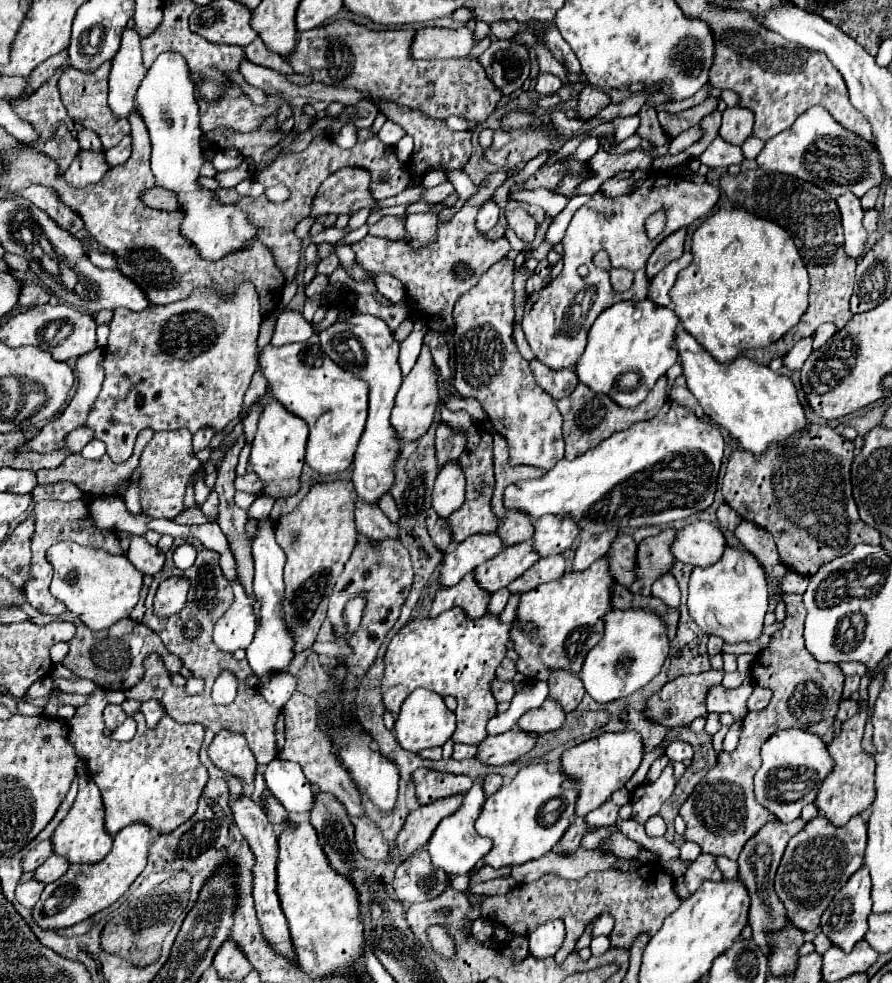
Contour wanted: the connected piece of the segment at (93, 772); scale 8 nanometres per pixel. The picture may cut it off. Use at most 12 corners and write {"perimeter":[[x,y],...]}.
{"perimeter":[[104,690],[68,720],[100,788],[106,832],[168,834],[208,782],[202,724],[142,712],[129,741],[104,734]]}

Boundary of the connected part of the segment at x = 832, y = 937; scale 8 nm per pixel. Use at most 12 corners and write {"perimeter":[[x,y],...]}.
{"perimeter":[[860,868],[822,914],[820,928],[850,952],[868,932],[870,874]]}

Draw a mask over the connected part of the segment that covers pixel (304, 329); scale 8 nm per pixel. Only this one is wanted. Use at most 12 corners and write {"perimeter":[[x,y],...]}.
{"perimeter":[[300,312],[278,316],[272,346],[304,342],[314,334]]}

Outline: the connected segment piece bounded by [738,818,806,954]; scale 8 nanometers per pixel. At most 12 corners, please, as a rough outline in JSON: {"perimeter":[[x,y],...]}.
{"perimeter":[[768,822],[738,858],[750,894],[754,940],[770,954],[768,934],[780,930],[786,908],[774,874],[788,840],[804,828]]}

